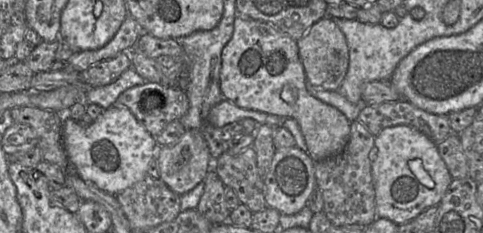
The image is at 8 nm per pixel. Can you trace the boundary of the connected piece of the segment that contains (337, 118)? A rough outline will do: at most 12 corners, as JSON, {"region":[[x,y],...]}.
{"region":[[237,16],[220,89],[240,108],[296,120],[315,162],[351,122],[308,93],[297,41]]}

